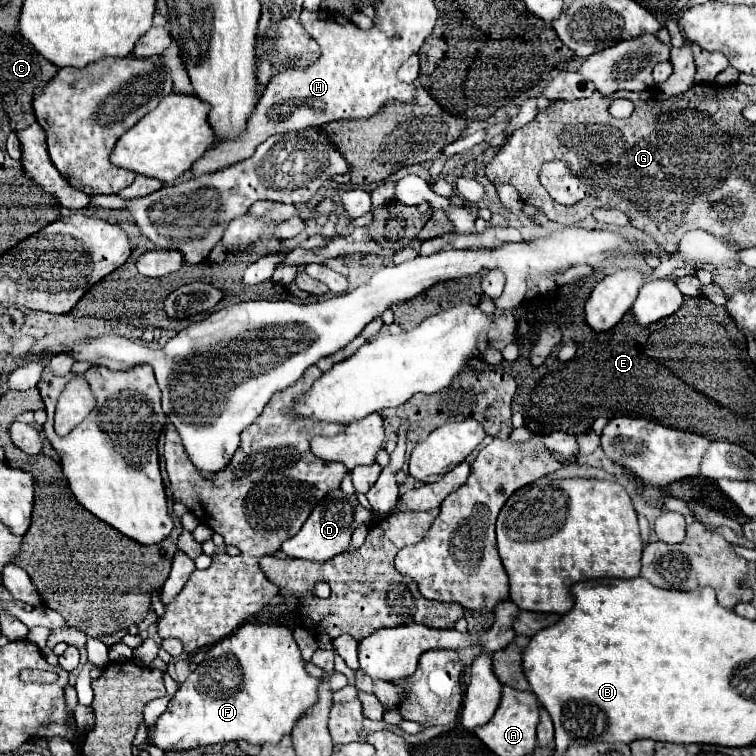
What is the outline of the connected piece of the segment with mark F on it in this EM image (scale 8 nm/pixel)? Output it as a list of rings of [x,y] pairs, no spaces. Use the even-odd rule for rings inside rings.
[[[276,607],[270,617],[260,619],[258,623],[244,623],[230,637],[222,639],[214,647],[206,649],[206,659],[198,663],[194,673],[180,685],[174,697],[168,703],[168,709],[160,715],[154,731],[150,733],[152,745],[170,751],[170,749],[192,749],[198,745],[212,745],[218,739],[230,741],[248,741],[250,745],[268,745],[280,743],[284,735],[290,735],[298,719],[302,719],[318,701],[318,687],[322,679],[316,679],[306,673],[304,659],[296,641],[292,639],[292,631],[276,623],[280,613],[286,607]]]

